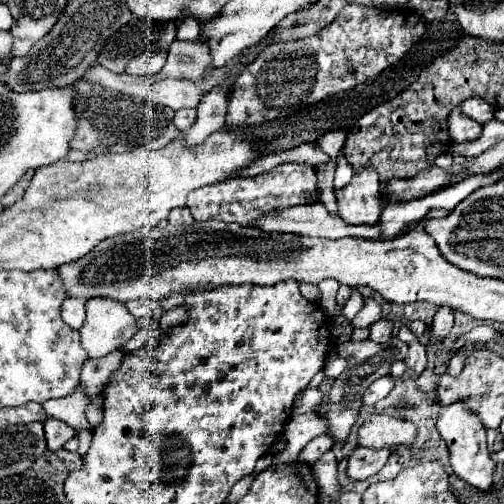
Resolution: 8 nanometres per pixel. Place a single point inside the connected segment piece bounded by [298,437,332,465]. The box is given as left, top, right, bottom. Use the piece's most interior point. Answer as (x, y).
(316, 447)

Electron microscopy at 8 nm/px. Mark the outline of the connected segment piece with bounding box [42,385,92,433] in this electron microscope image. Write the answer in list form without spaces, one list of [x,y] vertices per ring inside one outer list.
[[[78,385],[76,391],[68,397],[62,399],[50,399],[46,403],[42,403],[42,407],[46,409],[46,413],[54,419],[60,419],[64,423],[68,423],[76,433],[78,431],[90,431],[90,423],[84,415],[84,409],[88,405],[88,397],[84,395],[84,389]]]

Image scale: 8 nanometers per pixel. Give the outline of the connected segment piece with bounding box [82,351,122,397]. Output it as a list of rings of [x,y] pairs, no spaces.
[[[112,351],[100,359],[86,359],[82,365],[82,385],[86,393],[92,397],[100,393],[110,379],[110,373],[122,363],[122,351]]]

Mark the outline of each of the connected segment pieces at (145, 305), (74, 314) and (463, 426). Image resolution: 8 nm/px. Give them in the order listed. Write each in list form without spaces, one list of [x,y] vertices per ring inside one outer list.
[[[142,299],[128,301],[128,303],[126,303],[126,307],[128,307],[128,311],[130,311],[136,319],[140,319],[140,317],[148,317],[148,315],[150,315],[150,311],[152,311],[150,301],[142,301]]]
[[[66,297],[62,303],[62,319],[72,329],[80,329],[84,323],[84,305],[86,299],[80,297]]]
[[[456,401],[456,403],[446,405],[446,407],[442,405],[442,411],[440,411],[436,425],[438,425],[442,439],[448,445],[450,465],[452,465],[456,477],[460,477],[462,481],[466,481],[468,485],[472,485],[480,491],[492,491],[496,463],[494,463],[494,459],[486,447],[486,429],[482,427],[480,419],[468,411],[464,401]]]

